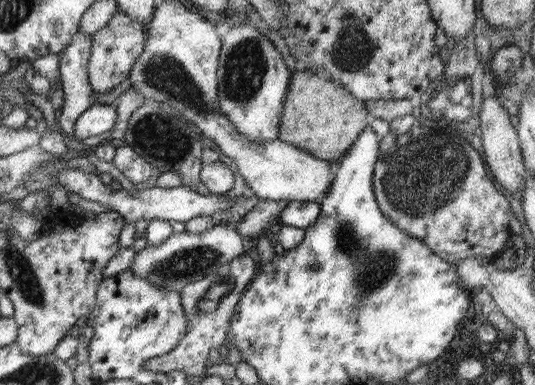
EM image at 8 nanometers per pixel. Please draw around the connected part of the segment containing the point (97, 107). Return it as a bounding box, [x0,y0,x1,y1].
[74,103,116,141]

